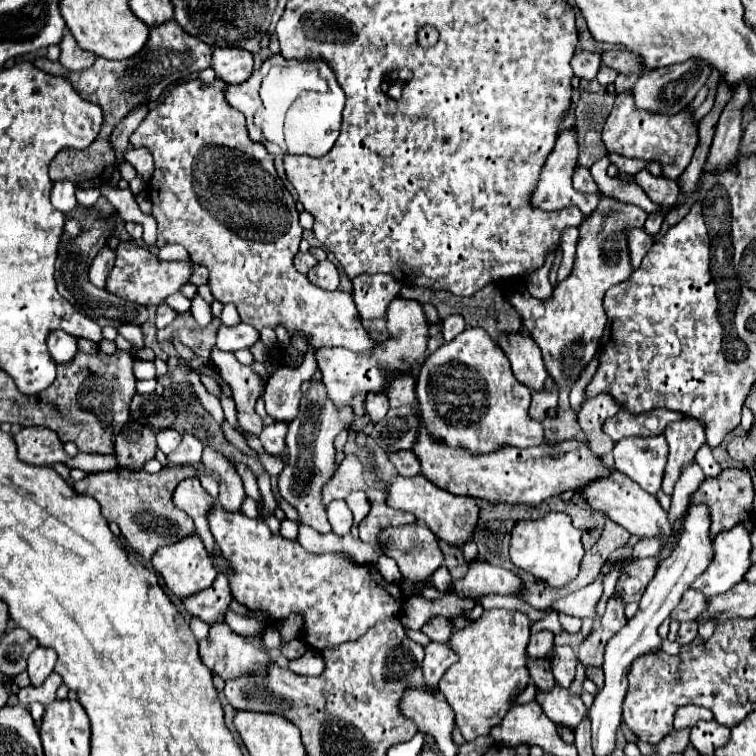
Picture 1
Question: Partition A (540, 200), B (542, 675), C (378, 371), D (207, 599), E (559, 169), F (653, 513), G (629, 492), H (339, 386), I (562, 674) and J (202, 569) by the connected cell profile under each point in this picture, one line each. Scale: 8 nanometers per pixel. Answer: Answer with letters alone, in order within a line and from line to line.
A E
B
C H
D
F G
I
J

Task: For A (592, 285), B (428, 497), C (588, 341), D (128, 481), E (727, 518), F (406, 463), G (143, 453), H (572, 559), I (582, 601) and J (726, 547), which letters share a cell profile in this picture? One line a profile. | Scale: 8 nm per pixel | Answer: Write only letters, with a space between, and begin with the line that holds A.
A C
B
D
E
F
G
H
I
J

